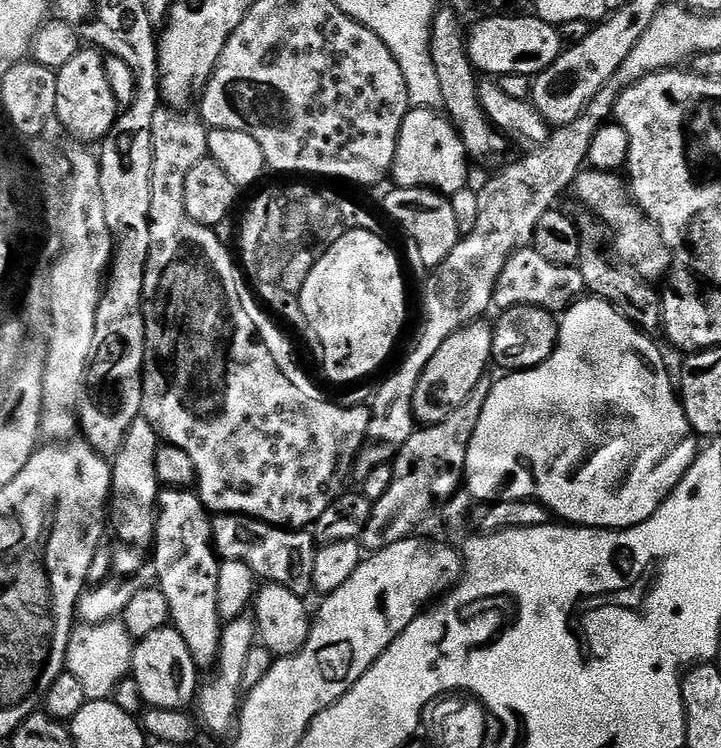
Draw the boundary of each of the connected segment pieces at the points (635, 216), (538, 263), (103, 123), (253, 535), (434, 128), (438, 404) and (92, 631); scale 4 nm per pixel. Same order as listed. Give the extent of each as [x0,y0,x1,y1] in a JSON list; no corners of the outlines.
[[575,171,674,282],[492,246,585,314],[56,46,118,141],[211,514,318,597],[390,107,469,198],[412,326,492,425],[65,620,134,701]]

